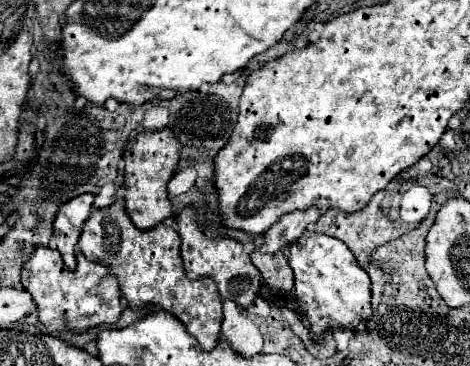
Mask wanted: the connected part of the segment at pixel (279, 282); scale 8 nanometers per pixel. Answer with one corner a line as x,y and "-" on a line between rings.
254,251
252,263
262,273
262,279
268,287
272,287
280,293
292,293
294,275
292,275
292,269
290,269
284,253
278,253
278,257
268,257
268,253

